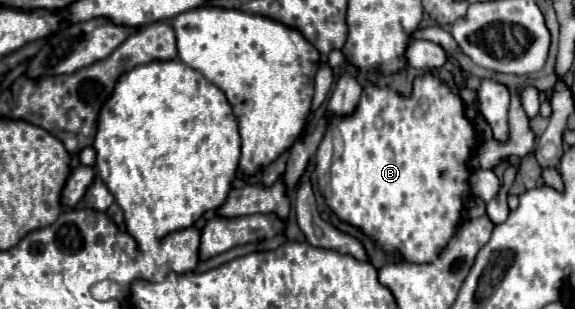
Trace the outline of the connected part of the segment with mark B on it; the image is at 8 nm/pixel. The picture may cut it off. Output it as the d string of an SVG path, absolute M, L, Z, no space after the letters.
M423 75L417 77L413 81L413 95L411 97L401 97L399 93L387 89L387 87L377 87L377 85L369 85L363 89L361 101L359 101L359 109L355 109L353 115L349 117L335 117L329 121L327 133L315 153L317 159L317 167L315 167L315 175L319 181L319 191L325 197L325 203L335 211L335 215L351 225L361 227L369 237L373 237L377 243L383 245L383 249L387 253L399 251L407 261L413 263L429 263L433 261L445 247L445 243L451 239L451 235L455 233L457 223L461 221L461 205L465 203L465 199L469 197L469 185L467 185L467 177L469 177L469 167L467 161L471 157L471 153L477 149L477 133L473 129L473 123L465 117L463 111L463 101L459 95L451 93L451 89L435 75Z

